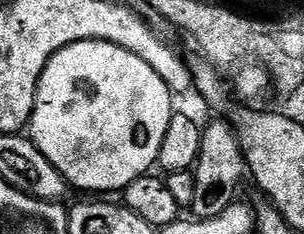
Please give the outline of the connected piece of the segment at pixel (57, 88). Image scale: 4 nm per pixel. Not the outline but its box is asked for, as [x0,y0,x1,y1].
[30,39,174,193]

